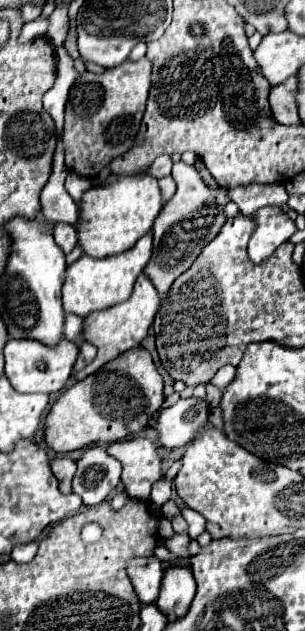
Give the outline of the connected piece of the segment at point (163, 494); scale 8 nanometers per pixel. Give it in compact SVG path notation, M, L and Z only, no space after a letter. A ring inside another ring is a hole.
M162 480L162 482L156 482L156 486L154 486L154 490L152 490L152 494L150 494L150 500L156 504L156 506L162 506L162 504L166 504L168 500L170 500L170 482L166 482L166 480Z

